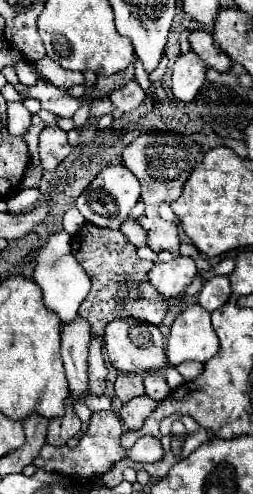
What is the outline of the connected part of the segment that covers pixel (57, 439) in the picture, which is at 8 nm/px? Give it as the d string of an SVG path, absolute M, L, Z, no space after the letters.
M72 399L66 401L66 415L60 419L52 419L48 423L48 433L46 433L46 443L62 447L66 445L68 439L72 439L81 429L81 421L72 409Z

